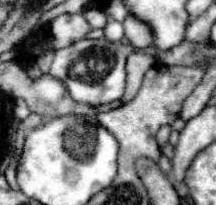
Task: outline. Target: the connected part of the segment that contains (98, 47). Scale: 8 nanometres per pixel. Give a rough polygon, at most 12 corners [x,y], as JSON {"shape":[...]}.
{"shape":[[105,38],[55,50],[49,74],[75,102],[125,92],[127,54]]}

